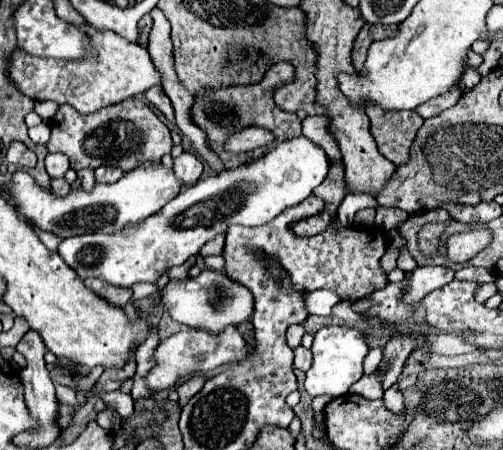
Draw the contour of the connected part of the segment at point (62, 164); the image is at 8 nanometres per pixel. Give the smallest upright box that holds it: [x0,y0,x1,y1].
[45,154,69,178]

